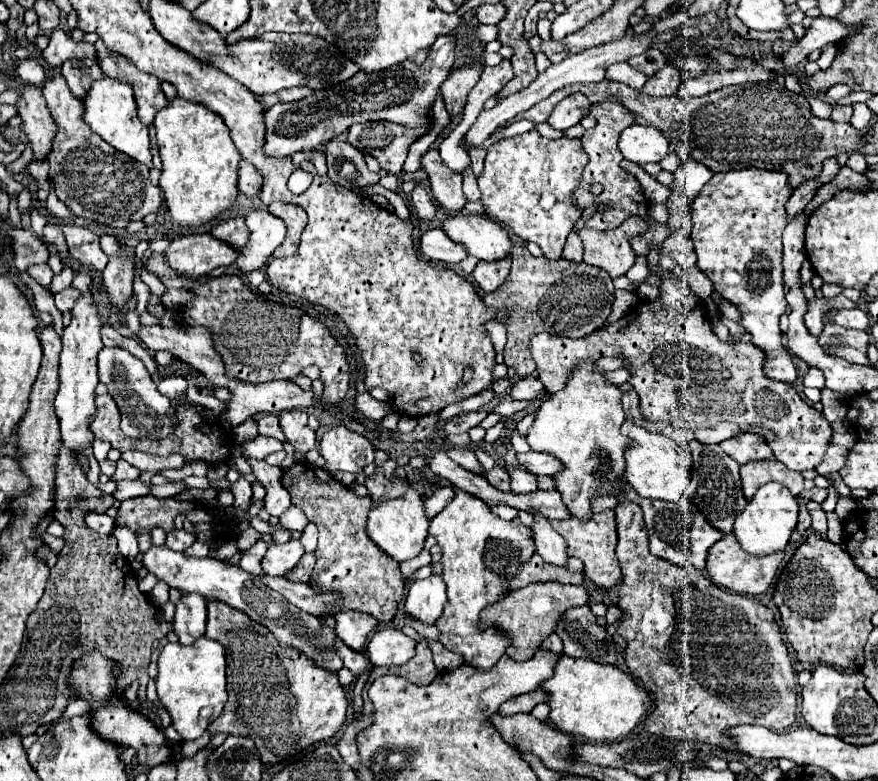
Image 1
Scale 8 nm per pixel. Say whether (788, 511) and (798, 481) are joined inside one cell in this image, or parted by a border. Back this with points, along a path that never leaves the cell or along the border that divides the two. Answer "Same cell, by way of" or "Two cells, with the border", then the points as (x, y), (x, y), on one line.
Two cells, with the border (749, 501), (754, 498), (760, 486), (770, 482), (783, 484), (797, 497)

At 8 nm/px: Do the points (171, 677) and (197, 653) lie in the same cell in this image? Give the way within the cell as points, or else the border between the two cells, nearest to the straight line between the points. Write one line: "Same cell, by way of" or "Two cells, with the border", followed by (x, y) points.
Same cell, by way of (180, 664)

